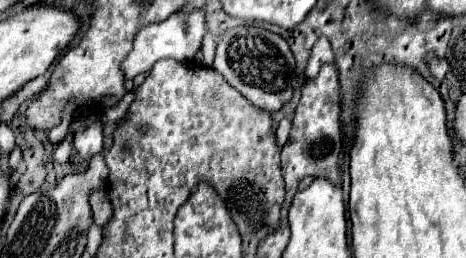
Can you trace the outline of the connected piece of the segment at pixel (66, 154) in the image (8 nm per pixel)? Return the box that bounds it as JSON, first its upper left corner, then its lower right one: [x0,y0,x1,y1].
[54,134,72,162]

